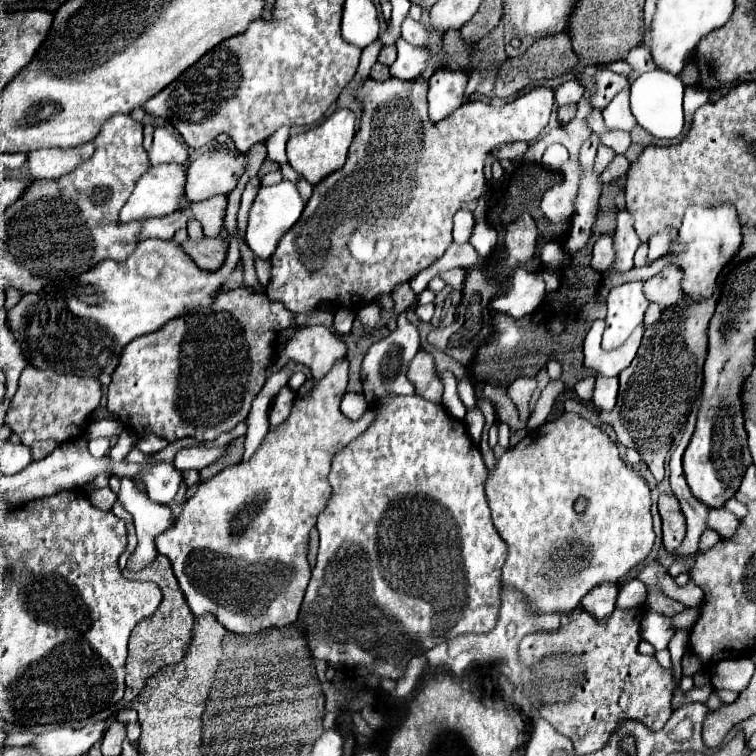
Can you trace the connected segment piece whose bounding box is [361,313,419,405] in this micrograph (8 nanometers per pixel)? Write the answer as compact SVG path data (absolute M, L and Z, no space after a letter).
M401 313L397 317L397 329L389 337L377 341L365 355L363 369L361 369L361 381L363 381L363 393L369 405L389 393L393 395L413 395L415 393L415 385L405 377L405 371L417 351L419 351L419 331L413 323L405 319L405 313Z

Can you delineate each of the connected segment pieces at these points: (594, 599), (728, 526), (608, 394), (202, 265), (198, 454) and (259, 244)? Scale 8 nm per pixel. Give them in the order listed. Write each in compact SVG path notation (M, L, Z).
M605 583L605 585L597 587L597 591L593 591L591 595L583 597L583 609L587 613L591 613L601 623L601 621L605 621L613 613L617 593L619 593L617 585L613 587L611 583Z
M709 509L709 515L707 515L707 527L717 531L721 537L731 537L735 533L735 527L737 527L737 519L729 513L729 511L723 511L723 509Z
M599 375L597 377L597 383L595 383L595 391L593 391L593 405L599 409L599 411L611 411L617 403L617 389L619 389L619 379L617 377L603 377Z
M185 239L181 243L183 251L191 257L191 261L199 267L199 269L205 269L205 271L217 271L223 261L225 261L225 251L227 251L227 245L221 241L221 239L199 239L199 241L193 241L193 239Z
M221 445L221 447L191 447L191 449L181 449L175 455L175 469L177 471L187 471L187 469L197 469L201 471L203 467L211 465L213 461L217 461L229 445Z
M281 181L271 187L261 187L257 193L257 199L249 211L249 225L247 225L247 245L259 259L269 259L275 251L279 239L297 223L305 207L303 197L299 195L299 189L291 181Z

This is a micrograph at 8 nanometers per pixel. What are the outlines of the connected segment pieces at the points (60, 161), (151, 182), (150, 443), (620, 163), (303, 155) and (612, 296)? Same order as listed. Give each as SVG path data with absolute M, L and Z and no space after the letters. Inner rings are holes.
M93 143L71 149L39 149L29 153L29 181L53 181L67 175L93 153Z
M183 165L151 167L147 173L143 173L143 177L139 179L139 183L133 189L133 195L127 199L127 203L119 211L119 223L145 221L151 217L171 215L179 205L179 197L183 195L183 187L185 187L185 167Z
M149 435L149 437L143 437L143 439L137 441L137 449L143 451L143 453L157 453L163 447L167 447L167 441L159 439L157 435Z
M617 155L617 157L605 167L605 171L601 173L601 181L607 183L607 181L611 181L611 179L615 179L615 177L623 177L623 175L627 173L627 167L629 167L629 165L631 165L631 163L627 161L625 155Z
M337 109L331 117L327 117L327 121L323 121L321 125L293 135L287 141L287 155L289 155L289 165L299 171L299 175L303 175L309 183L317 185L321 183L327 175L331 175L333 171L339 171L339 167L345 165L347 159L347 151L349 145L353 141L355 135L355 113L351 109Z
M623 283L613 287L607 297L607 327L605 327L605 349L619 347L633 329L643 321L647 299L643 295L643 283Z

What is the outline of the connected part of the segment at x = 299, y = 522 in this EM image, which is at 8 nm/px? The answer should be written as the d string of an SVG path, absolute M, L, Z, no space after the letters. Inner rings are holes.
M341 359L323 379L315 381L307 397L295 399L291 415L269 431L263 445L249 461L227 467L207 483L201 483L195 495L185 501L183 511L173 525L155 537L157 551L171 561L179 587L193 615L213 613L227 631L237 635L291 625L297 619L307 583L311 579L311 569L307 563L309 531L331 495L331 485L327 481L331 459L349 441L359 437L375 417L375 413L367 409L359 421L349 421L339 411L345 387L347 359Z

